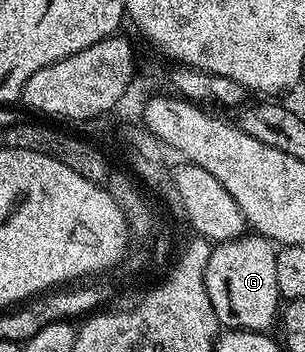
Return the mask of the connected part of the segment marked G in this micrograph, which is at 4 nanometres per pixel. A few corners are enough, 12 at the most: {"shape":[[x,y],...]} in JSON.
{"shape":[[218,243],[205,288],[220,327],[270,331],[281,314],[276,243]]}

